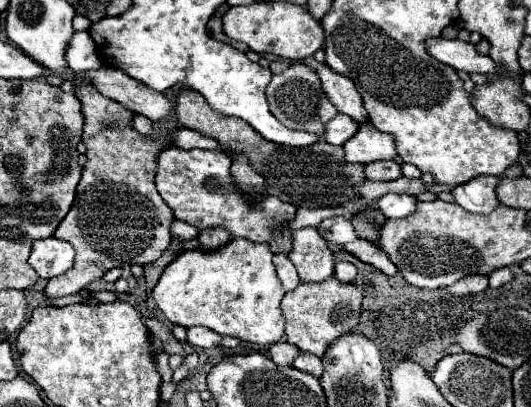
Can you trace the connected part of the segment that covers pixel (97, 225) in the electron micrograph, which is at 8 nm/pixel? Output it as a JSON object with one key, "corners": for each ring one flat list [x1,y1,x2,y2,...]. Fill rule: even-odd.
{"corners":[[82,73,76,79,76,97,82,103,82,113,84,113,84,133,82,141,86,145,86,157,88,163,82,171,82,179,76,189,76,201,64,221,58,225,54,237,66,239,74,249,76,249,76,261,74,267,54,279,48,281,44,295,48,299,58,299,70,293,82,291,88,283,100,279,106,271,112,267,122,267,122,265,146,265,156,261,166,247,170,245,170,223,174,221,172,209,162,201,160,193,156,191,154,185,154,175,156,175,156,163,158,155,162,149,172,147,172,131,166,133,156,133,156,135,142,135,132,129,132,119,134,113,126,109,122,103,104,97]]}

